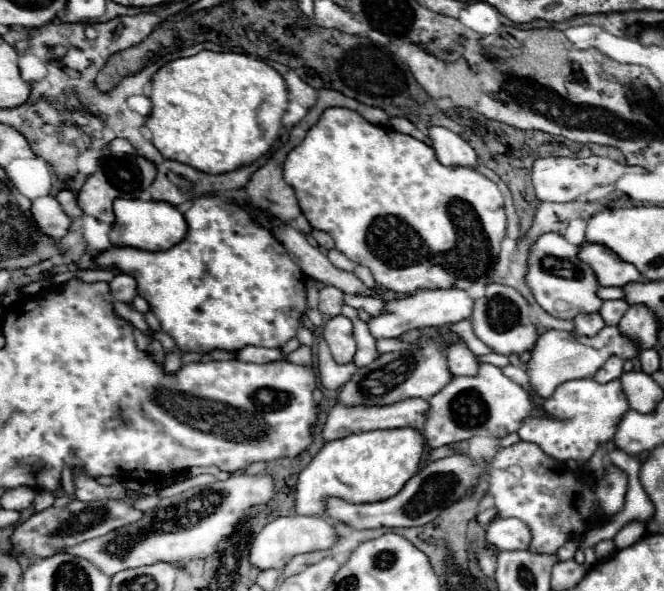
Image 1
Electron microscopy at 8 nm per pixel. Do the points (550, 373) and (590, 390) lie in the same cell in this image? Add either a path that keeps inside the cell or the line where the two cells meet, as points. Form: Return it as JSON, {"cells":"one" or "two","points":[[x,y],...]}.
{"cells":"two","points":[[523,365],[529,376],[531,387],[543,399],[551,397],[555,389],[565,383],[565,381],[593,378]]}

